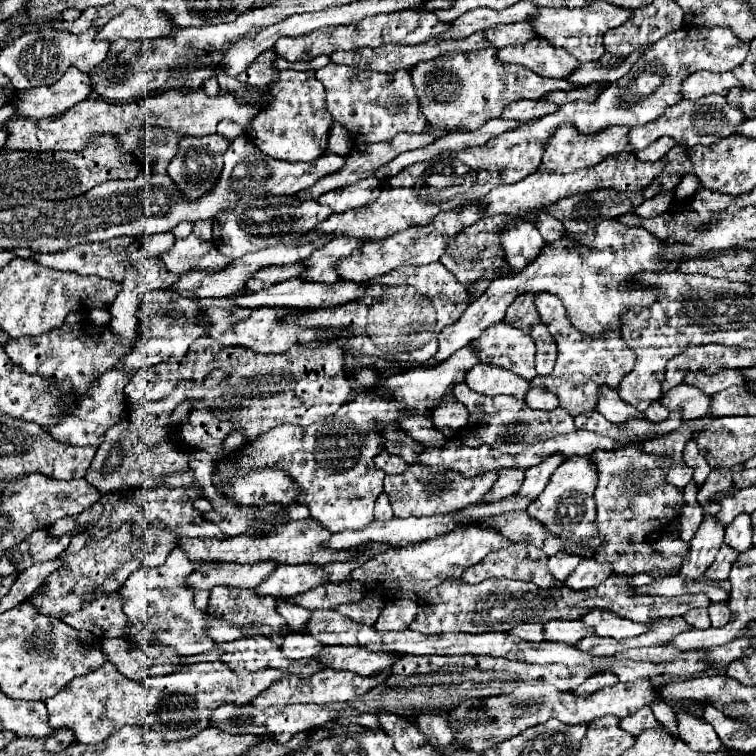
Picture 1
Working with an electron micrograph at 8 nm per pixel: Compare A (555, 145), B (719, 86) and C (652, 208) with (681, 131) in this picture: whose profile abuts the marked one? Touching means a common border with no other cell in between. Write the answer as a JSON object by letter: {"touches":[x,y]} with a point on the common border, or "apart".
{"A":{"touches":[629,140]},"B":{"touches":[704,96]},"C":"apart"}

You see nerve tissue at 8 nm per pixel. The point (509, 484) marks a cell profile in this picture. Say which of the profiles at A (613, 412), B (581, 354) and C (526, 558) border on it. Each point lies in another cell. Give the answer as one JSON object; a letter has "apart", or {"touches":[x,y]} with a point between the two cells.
{"A":"apart","B":"apart","C":"apart"}

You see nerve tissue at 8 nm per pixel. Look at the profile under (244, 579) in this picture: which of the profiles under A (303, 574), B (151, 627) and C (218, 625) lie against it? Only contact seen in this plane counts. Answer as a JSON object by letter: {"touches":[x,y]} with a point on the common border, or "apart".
{"A":{"touches":[266,576]},"B":{"touches":[188,577]},"C":"apart"}

